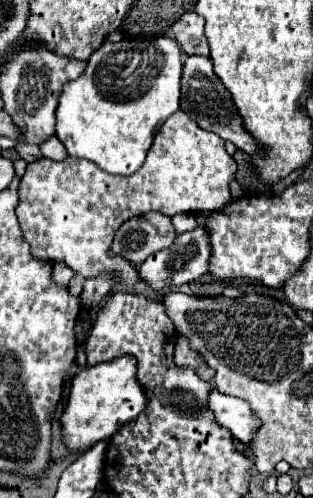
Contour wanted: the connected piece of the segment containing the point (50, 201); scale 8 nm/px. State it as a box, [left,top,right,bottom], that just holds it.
[17,110,237,286]

